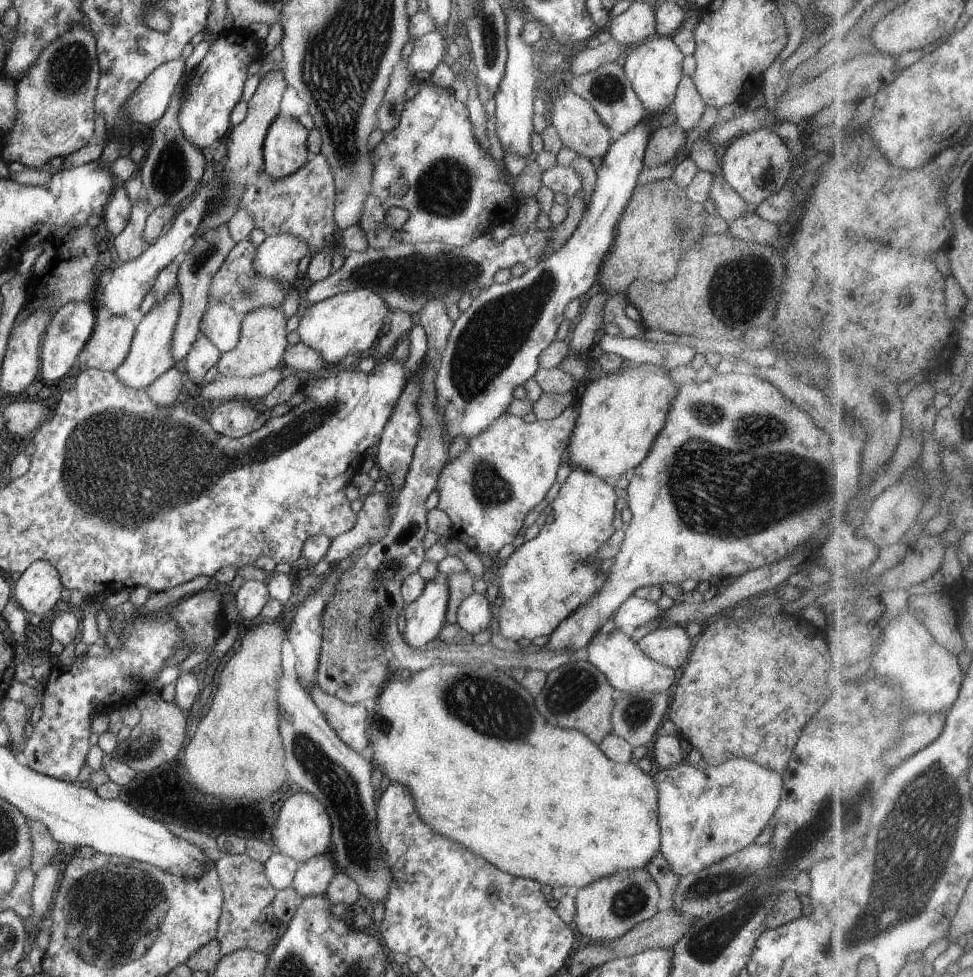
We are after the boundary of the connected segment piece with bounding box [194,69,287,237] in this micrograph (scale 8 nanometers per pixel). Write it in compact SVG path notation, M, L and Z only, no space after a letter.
M280 69L269 71L260 79L256 92L247 102L246 118L237 127L231 127L224 139L227 144L227 154L223 157L224 169L220 174L225 193L217 204L217 209L202 219L194 236L201 237L206 231L225 225L235 215L249 182L255 180L262 171L265 134L272 121L279 115L279 106L286 87L287 82Z

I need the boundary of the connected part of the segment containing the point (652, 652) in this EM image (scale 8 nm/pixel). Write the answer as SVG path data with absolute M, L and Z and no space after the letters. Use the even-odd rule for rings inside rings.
M679 624L660 626L637 643L646 656L674 670L686 662L692 648L686 626Z

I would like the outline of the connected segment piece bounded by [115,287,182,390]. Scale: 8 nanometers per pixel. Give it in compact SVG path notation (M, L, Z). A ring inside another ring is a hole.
M176 287L161 301L158 301L141 318L136 318L136 330L130 345L130 350L124 362L115 370L116 376L126 385L135 389L145 389L157 378L160 378L167 370L174 367L175 358L171 353L171 340L174 327L179 319L182 306L182 297L179 288Z

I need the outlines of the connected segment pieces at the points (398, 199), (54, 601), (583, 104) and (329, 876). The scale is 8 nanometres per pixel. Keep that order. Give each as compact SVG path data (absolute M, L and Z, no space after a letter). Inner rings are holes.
M430 81L420 84L420 92L404 102L398 126L387 132L382 142L371 150L373 183L358 225L366 233L369 246L375 249L385 249L398 243L434 241L463 247L482 235L490 234L495 227L512 222L517 211L514 178L510 172L503 174L503 166L477 141L467 106L450 90ZM392 206L400 206L409 212L400 230L384 222L386 210Z
M34 561L20 576L19 580L12 582L14 600L29 614L43 616L46 612L52 611L57 604L65 605L65 591L60 580L59 572L46 561Z
M568 89L560 96L554 95L550 122L555 126L564 146L570 147L589 159L595 156L603 157L611 145L609 128L602 122L592 105L579 97L572 89Z
M330 853L318 855L300 863L292 887L299 892L302 898L324 895L338 870Z

